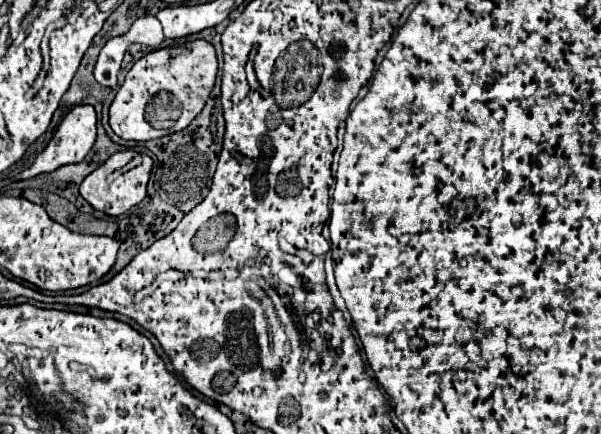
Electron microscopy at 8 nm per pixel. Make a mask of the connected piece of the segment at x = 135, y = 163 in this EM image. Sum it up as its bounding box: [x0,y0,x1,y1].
[81,151,151,215]

